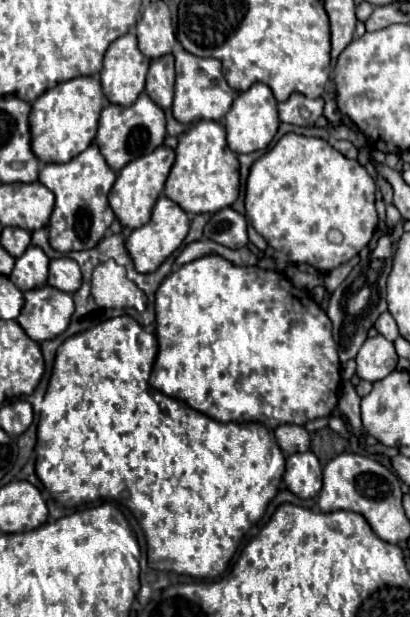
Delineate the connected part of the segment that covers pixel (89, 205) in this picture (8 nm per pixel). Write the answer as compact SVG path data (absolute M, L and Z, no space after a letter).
M91 144L79 156L65 164L45 164L39 172L39 182L55 194L55 208L49 220L49 242L59 252L93 248L105 236L115 220L107 204L107 192L115 182L115 172L107 166L97 144Z

